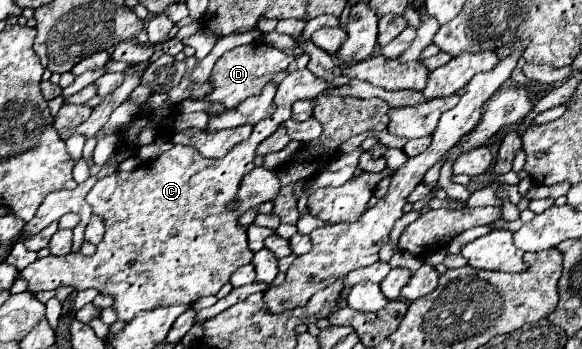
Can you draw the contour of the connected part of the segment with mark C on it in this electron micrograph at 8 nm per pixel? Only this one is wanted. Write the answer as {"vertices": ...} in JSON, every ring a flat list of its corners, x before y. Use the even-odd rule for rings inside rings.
{"vertices":[[307,68,297,70,297,72,291,72,291,74,279,84,279,88,277,88,277,94,275,94,277,110,275,110,275,114,269,116,269,118,265,118,265,120,259,120,259,122,253,126,251,136,249,136,247,140,243,140,241,144,235,144,235,146,227,152,225,158,219,158,219,160,215,160,215,158,205,158,205,156,201,156,199,150,193,148,193,146,175,144,171,150,163,152,163,154,161,154,159,158,155,158,155,160,145,162,143,166,139,166,139,168,133,170,133,172,119,172,119,170,117,170,115,174,111,174,111,176,107,176,107,178,101,178,101,180,91,188,91,192,87,194,87,202,91,204,93,214,101,216,103,222,105,222,105,238,101,240,101,244,97,244,95,254,93,254,93,256,83,256,81,252,71,252,71,254,67,254,67,256,47,256,47,258,43,258,43,260,33,262,33,264,27,266,25,270,21,270,21,276,29,282,29,288,27,288,27,290,29,290,29,292,41,292,41,290,55,290,55,288,59,288,59,286,71,286,71,288,75,288,75,290,95,288,99,294,105,294,105,296,111,296,111,298,113,298,113,306,111,306,111,308,117,312,117,320,121,320,121,322,131,322,141,310,151,310,151,308,155,308,155,306,165,306,165,304,193,304,195,300,199,300,199,298,203,298,203,296,217,294,219,288,229,282,229,276,231,276,239,266,249,264,251,258,253,258,253,252,251,252,249,246,247,246,247,228,239,224,239,210,237,210,237,208,231,208,229,202,233,202,233,200,237,198,237,192,239,192,239,186,241,186,243,176,255,168,253,160,255,160,255,156,257,156,257,154,255,154,257,146,259,146,265,138,269,138,285,120,291,118,291,106,293,106,293,102,297,102,297,100,313,100,313,98,315,98,317,94,321,94,323,90,327,90,327,82,321,80,321,78,317,78,317,76,313,76]]}

